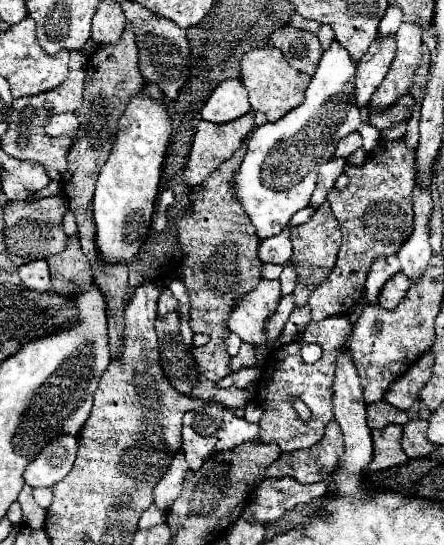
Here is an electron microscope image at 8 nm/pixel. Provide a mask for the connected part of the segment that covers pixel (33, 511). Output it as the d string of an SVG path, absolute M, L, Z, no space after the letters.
M25 485L25 487L21 489L21 493L19 493L19 503L21 503L21 507L23 507L23 517L25 517L25 523L27 523L31 529L42 529L45 525L46 510L41 509L41 507L35 503L31 491L33 491L33 489L31 489L29 485Z

